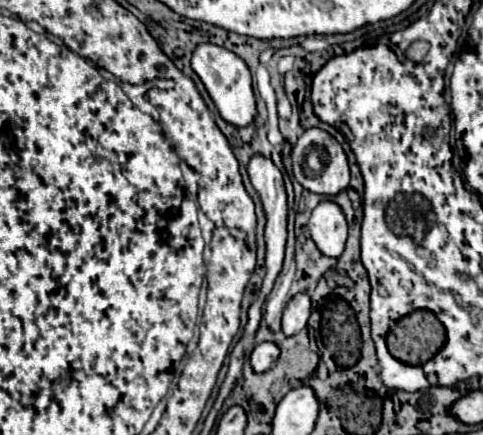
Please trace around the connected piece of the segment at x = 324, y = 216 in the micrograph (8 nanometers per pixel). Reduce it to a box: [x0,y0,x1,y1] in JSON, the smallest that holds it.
[308,199,348,257]

